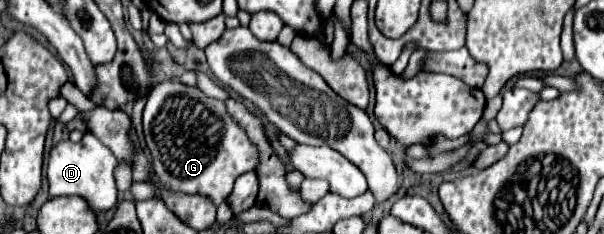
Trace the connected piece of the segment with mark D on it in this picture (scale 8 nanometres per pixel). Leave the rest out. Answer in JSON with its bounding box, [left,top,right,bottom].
[48,135,118,215]

